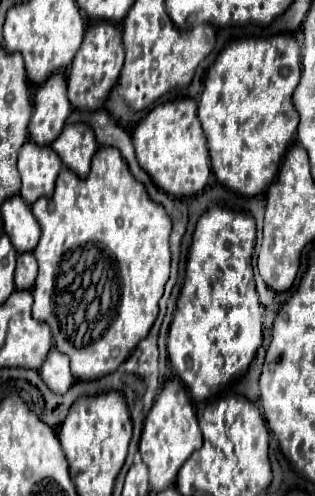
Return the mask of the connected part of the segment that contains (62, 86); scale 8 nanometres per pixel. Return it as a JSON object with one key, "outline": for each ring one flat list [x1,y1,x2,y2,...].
{"outline":[[56,72,36,90,34,114,28,124,30,140,38,146,50,146,64,128,70,112,72,106,66,96,66,78]]}

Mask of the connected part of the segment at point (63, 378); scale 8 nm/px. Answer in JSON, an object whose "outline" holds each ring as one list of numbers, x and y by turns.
{"outline":[[56,348,50,350,40,376,44,380,44,384,54,392,54,394,66,394,68,388,74,382,74,376,70,372,70,362,66,354,60,354]]}

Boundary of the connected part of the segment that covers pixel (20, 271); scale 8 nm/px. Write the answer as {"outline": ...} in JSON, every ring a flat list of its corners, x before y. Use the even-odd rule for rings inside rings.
{"outline":[[32,252,20,254,18,256,18,264,16,264,16,274,14,274,16,288,18,290,30,290,34,286,36,272,38,272,38,266,36,266,34,254]]}

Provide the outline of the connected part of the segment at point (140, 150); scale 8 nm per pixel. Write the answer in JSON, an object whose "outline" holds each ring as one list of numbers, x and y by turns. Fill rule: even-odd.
{"outline":[[192,98,172,100,156,106,134,130,132,142,140,168,148,172,154,184,176,198,202,192,210,178,208,142,198,120,198,104]]}

